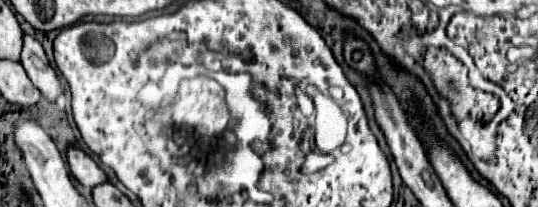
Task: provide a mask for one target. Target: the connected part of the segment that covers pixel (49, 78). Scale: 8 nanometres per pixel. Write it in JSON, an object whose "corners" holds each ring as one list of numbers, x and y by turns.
{"corners":[[24,36,20,64,28,72,28,78,36,88,42,92,42,96,50,102,54,102,62,92,62,82,56,74,56,70,50,66,40,42,32,36]]}

